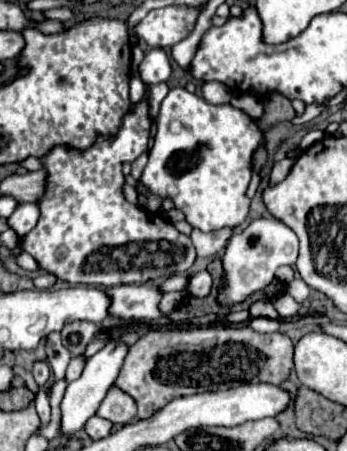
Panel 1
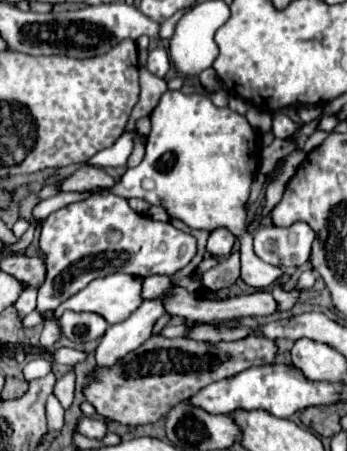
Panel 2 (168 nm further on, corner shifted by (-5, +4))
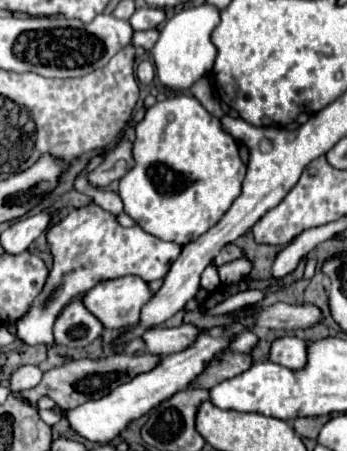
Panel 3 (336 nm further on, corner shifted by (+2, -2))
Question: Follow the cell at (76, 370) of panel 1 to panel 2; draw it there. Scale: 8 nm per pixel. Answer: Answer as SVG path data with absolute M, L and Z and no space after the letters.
M66 372L58 382L56 382L56 398L60 400L62 408L70 408L72 400L74 400L74 384L76 384L76 374L74 372Z

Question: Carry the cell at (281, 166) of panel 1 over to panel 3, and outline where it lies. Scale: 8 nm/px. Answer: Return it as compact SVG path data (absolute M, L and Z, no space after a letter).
M209 264L203 274L201 274L201 286L207 290L207 292L213 292L217 286L221 284L219 280L219 274L217 274L217 266L215 264Z

